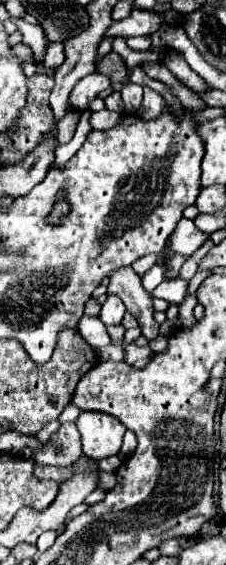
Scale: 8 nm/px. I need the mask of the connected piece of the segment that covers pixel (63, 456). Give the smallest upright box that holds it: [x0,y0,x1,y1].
[35,424,81,466]

